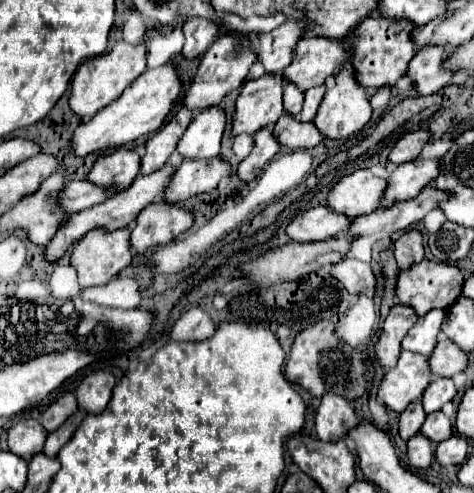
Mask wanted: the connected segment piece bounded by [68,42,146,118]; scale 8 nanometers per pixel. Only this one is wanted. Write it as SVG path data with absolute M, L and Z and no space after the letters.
M118 42L108 54L90 58L76 70L68 100L70 110L80 118L94 116L112 100L116 100L124 92L124 88L128 88L144 70L146 70L146 46L144 44L132 46L126 42Z

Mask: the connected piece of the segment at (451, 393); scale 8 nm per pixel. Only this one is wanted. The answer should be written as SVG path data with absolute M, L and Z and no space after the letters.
M434 378L424 392L424 400L422 400L424 410L428 414L436 412L436 410L442 410L442 406L446 402L452 402L456 394L458 394L458 390L456 390L452 378Z

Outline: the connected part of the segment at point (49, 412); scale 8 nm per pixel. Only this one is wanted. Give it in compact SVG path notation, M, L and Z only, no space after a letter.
M66 392L54 404L50 404L46 408L46 412L42 414L44 430L54 432L58 426L62 426L62 422L66 422L66 418L70 418L70 414L74 414L74 410L78 410L76 396L74 396L74 392Z

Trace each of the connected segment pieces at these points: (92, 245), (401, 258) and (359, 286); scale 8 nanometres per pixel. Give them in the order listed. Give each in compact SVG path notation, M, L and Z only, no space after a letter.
M120 228L114 232L106 230L90 230L86 238L82 238L74 248L70 256L70 266L78 272L78 284L80 288L90 286L104 286L108 284L118 272L122 272L126 266L132 264L132 252L130 252L130 232Z
M410 230L400 236L394 244L394 256L398 260L400 270L408 270L412 264L418 264L424 258L422 234L418 230Z
M344 258L330 268L330 274L338 278L350 294L366 294L368 298L374 298L376 294L376 276L366 262Z

